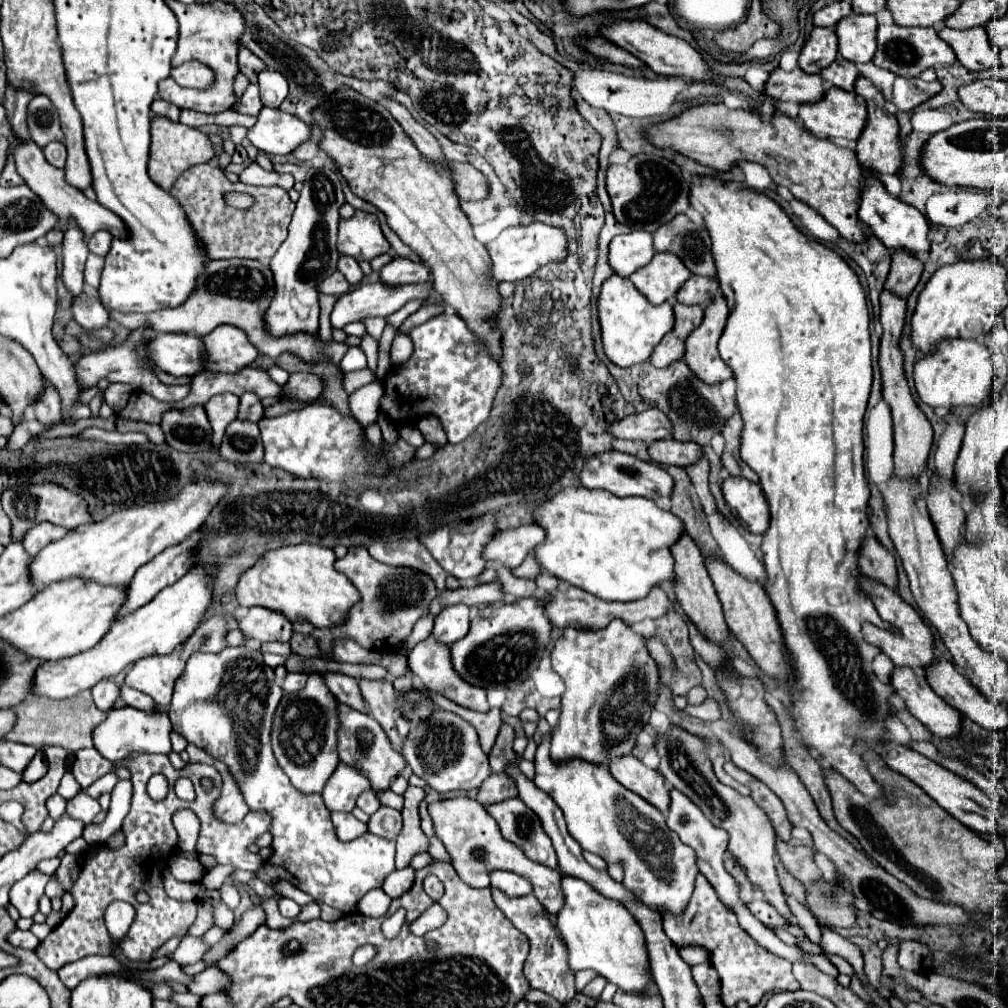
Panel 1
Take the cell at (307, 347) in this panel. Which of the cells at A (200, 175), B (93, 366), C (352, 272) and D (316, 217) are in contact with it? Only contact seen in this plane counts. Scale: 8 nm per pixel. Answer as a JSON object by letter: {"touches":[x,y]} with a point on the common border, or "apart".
{"A":{"touches":[257,259]},"B":{"touches":[140,328]},"C":"apart","D":{"touches":[267,309]}}

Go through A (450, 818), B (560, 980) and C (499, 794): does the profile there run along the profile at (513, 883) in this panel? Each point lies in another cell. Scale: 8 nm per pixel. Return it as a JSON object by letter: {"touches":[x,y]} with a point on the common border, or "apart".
{"A":{"touches":[511,872]},"B":{"touches":[510,896]},"C":"apart"}

